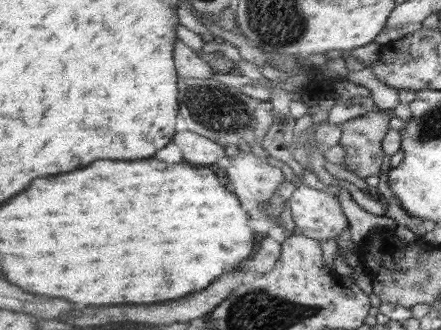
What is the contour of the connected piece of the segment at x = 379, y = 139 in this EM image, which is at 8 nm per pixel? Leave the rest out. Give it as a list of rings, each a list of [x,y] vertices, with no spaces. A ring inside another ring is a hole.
[[[377,108],[342,124],[341,145],[346,151],[345,169],[364,179],[379,175],[383,167],[383,139],[389,133],[389,112]]]

